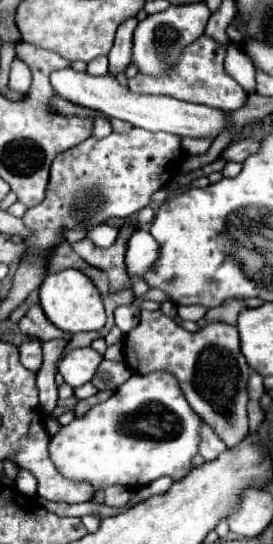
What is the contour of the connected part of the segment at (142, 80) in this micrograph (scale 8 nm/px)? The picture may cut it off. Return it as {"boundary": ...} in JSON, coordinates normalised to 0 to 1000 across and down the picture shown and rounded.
{"boundary":[[[729,66],[707,81],[685,85],[678,103],[641,118],[634,132],[619,132],[604,143],[546,143],[524,136],[502,136],[495,143],[473,147],[473,162],[509,173],[612,173],[648,184],[678,188],[714,188],[714,191],[751,191],[817,206],[883,199],[905,184],[905,169],[817,129],[817,110],[824,110],[824,88],[795,81],[766,66]]]}

